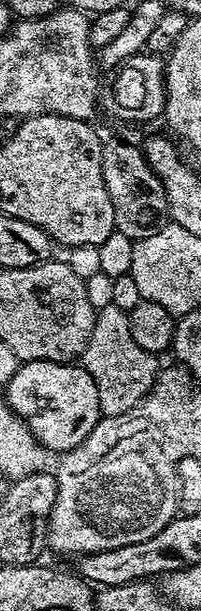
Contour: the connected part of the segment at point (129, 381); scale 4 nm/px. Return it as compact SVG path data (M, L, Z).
M112 304L97 310L90 342L86 344L80 361L96 383L103 417L127 413L132 406L140 403L149 393L160 372L159 358L144 351L144 347L139 347L136 339L132 339L129 312Z

